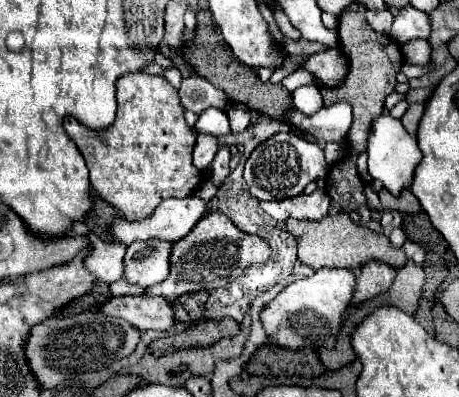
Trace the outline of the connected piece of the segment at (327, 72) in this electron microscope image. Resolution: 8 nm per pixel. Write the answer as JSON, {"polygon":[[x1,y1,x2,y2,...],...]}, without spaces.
{"polygon":[[337,49,337,53,309,55,309,61,303,61,299,65,299,69,305,69,305,71,317,75,327,85,341,83,345,79,345,73,349,73,347,59,339,49]]}

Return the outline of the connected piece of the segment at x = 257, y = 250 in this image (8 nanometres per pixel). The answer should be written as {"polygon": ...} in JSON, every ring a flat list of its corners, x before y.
{"polygon":[[207,213,197,221,195,229,191,229,189,235,173,243,171,257,169,257,169,263,171,263,169,277,163,283,157,283,155,287,151,287,147,295,161,295,167,299,177,299,179,295,195,293,201,289,211,291,217,287,225,287,233,279,241,277,247,265,265,261,265,257,269,257,269,245,265,245,261,237,239,231,221,213]]}

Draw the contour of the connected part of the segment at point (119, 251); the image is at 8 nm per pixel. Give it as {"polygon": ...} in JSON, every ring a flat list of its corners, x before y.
{"polygon":[[75,222,72,229,77,235,87,235,93,247,93,251,83,261,85,269,91,275,95,275,97,281,105,281,105,283,119,281,123,273,121,261,125,255,125,247,101,241,84,223]]}

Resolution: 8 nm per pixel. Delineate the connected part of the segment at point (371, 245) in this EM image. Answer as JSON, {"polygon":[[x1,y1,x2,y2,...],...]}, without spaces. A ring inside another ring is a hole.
{"polygon":[[343,211,337,215,325,215,321,221,289,219,287,229,297,239,299,251,313,251,313,257,321,257,321,259,337,259,337,267,355,269,357,265,361,265,361,261,369,261,369,259,387,261,393,267,401,267,407,259,401,249,391,247,389,239,383,233,375,233,363,225,353,223,353,219]]}

